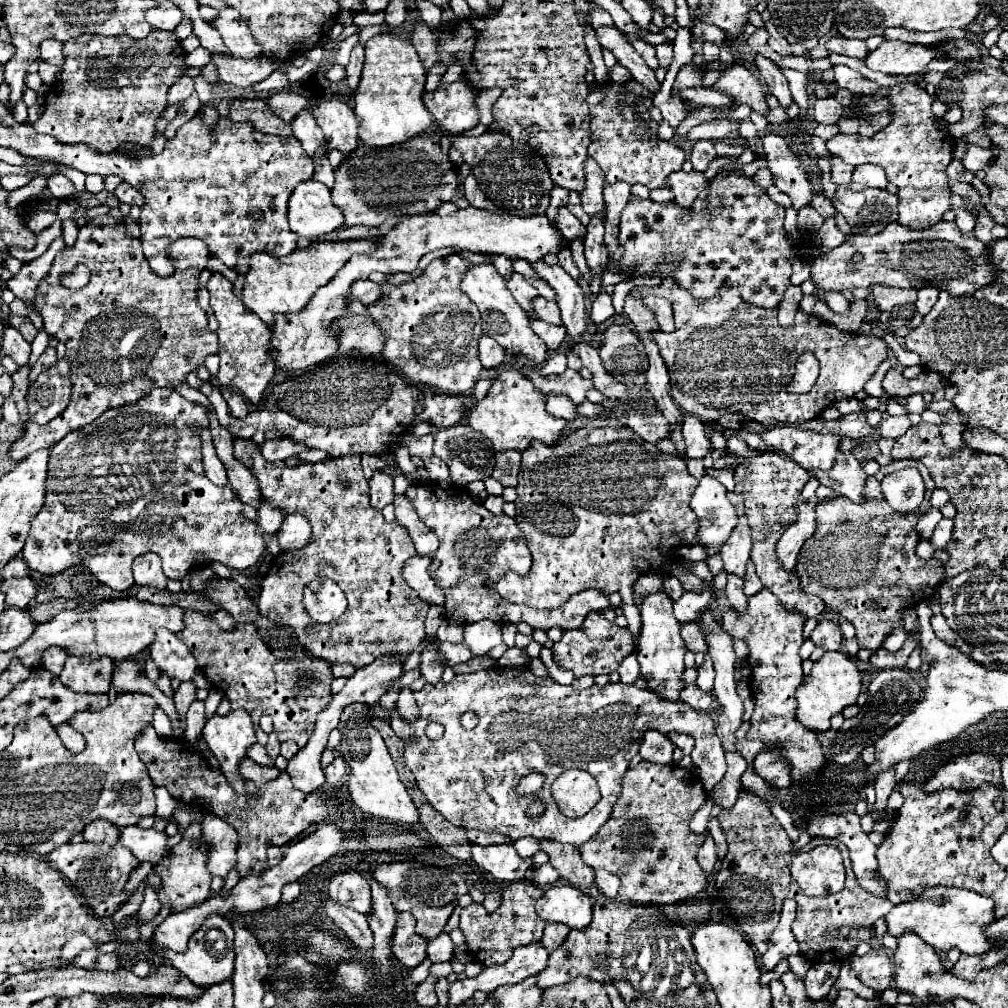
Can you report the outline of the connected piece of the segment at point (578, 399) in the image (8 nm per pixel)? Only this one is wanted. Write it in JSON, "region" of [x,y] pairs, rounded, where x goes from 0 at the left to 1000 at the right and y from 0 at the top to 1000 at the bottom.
{"region":[[[563,365],[557,373],[537,373],[533,369],[527,369],[523,375],[529,377],[531,385],[537,389],[551,389],[551,391],[563,391],[570,401],[576,401],[582,397],[582,389],[588,385],[588,377],[576,375],[574,369]]]}

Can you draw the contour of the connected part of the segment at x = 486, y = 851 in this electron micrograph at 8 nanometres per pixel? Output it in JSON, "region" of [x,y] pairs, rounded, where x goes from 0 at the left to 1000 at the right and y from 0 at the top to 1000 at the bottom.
{"region":[[[467,837],[467,849],[479,863],[487,865],[489,871],[501,875],[517,873],[521,869],[521,863],[529,859],[527,851],[513,849],[511,841],[503,837],[487,837],[487,839]]]}

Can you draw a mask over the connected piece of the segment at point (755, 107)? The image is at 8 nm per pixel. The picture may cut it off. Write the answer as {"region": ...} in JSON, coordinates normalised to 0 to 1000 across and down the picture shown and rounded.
{"region":[[[725,63],[719,69],[715,69],[715,75],[705,85],[705,89],[719,91],[721,95],[727,97],[725,105],[703,105],[709,111],[723,113],[725,109],[729,109],[735,103],[743,105],[747,111],[751,111],[755,115],[761,115],[761,111],[763,111],[763,105],[759,99],[759,89],[757,89],[753,77],[735,63]]]}

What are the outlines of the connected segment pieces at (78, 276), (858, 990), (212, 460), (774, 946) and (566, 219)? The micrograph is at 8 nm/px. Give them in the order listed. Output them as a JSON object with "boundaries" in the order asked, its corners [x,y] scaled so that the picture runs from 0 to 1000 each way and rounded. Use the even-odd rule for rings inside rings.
{"boundaries":[[[[76,264],[72,270],[63,274],[63,284],[66,286],[82,286],[88,280],[88,268],[84,264]]],[[[836,956],[834,958],[834,966],[832,966],[832,970],[828,972],[828,976],[826,976],[826,980],[830,980],[830,982],[834,982],[834,980],[842,980],[842,982],[846,982],[850,988],[854,988],[854,990],[870,990],[870,986],[868,986],[868,982],[864,982],[864,980],[860,980],[850,968],[848,968],[848,964],[840,958],[840,956]]],[[[210,439],[200,440],[200,451],[205,474],[207,474],[211,480],[217,480],[217,482],[227,480],[225,472],[219,472],[219,470],[221,470],[221,460],[219,460],[219,456],[215,454],[214,446]]],[[[779,893],[777,903],[775,903],[775,913],[771,917],[771,921],[767,923],[763,937],[761,937],[761,944],[755,948],[755,954],[759,958],[759,962],[767,962],[773,952],[783,950],[785,946],[793,946],[793,937],[787,931],[785,925],[785,915],[789,911],[787,905],[787,893]]],[[[561,204],[553,206],[551,220],[553,220],[553,226],[559,230],[559,234],[563,238],[568,238],[570,234],[578,234],[580,232],[580,224]]]]}

